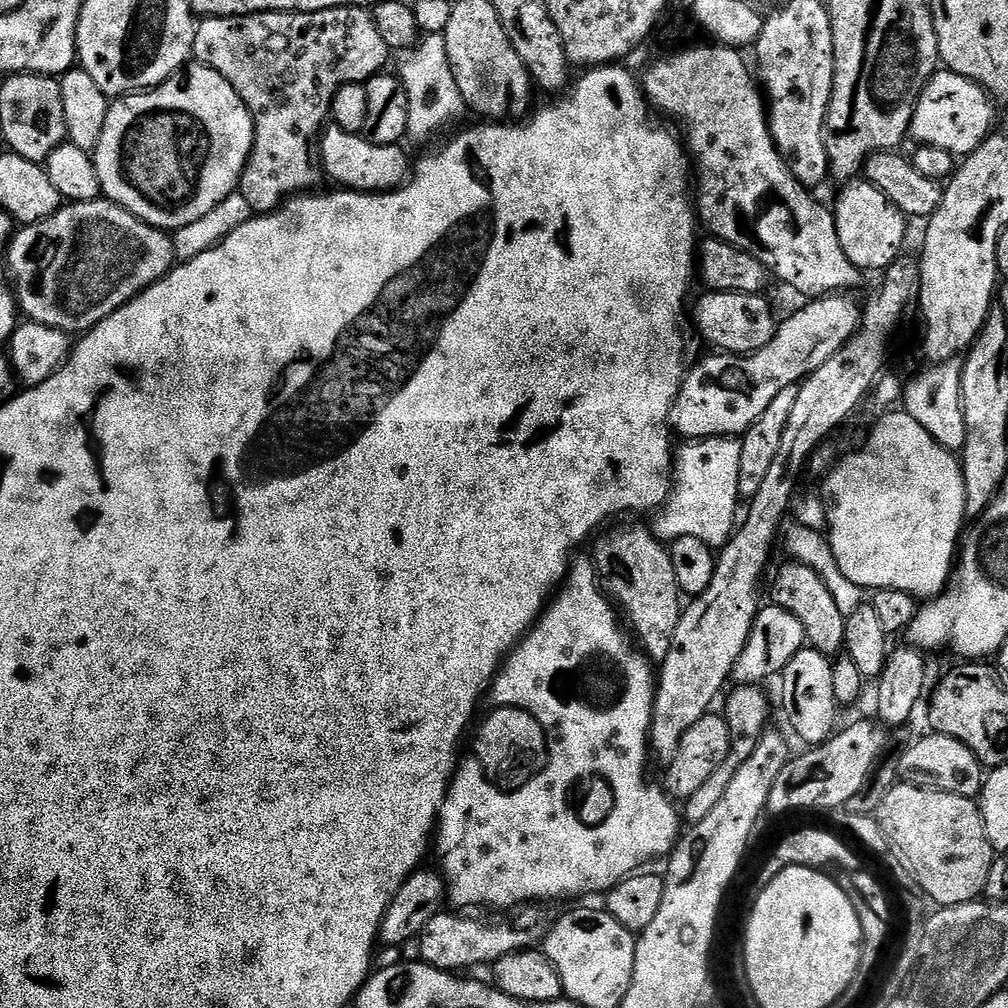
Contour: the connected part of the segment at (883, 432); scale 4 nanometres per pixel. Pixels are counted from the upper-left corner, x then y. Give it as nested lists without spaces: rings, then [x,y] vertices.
[[[897,410],[889,416],[884,416],[872,428],[872,433],[868,436],[868,441],[857,450],[853,456],[848,456],[844,461],[837,463],[823,477],[824,480],[824,501],[823,507],[826,509],[826,537],[828,544],[833,550],[837,566],[841,568],[842,574],[857,584],[863,590],[879,590],[881,588],[893,588],[902,592],[908,592],[917,598],[935,598],[944,591],[949,583],[950,575],[954,570],[954,557],[958,552],[958,541],[965,531],[966,523],[966,486],[964,485],[964,469],[961,461],[956,460],[949,449],[943,448],[938,441],[930,438],[914,418],[910,418],[907,412]]]

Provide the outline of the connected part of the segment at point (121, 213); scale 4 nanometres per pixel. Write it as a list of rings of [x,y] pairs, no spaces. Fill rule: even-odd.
[[[107,198],[90,202],[68,202],[50,218],[21,227],[8,241],[8,269],[19,311],[33,324],[48,326],[69,334],[86,334],[123,304],[164,279],[174,267],[176,255],[172,249],[172,236],[161,228],[154,228],[130,214],[122,206]]]

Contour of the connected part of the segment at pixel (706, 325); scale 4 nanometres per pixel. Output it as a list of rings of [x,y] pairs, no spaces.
[[[705,291],[704,297],[696,304],[696,328],[700,336],[708,344],[713,344],[713,349],[724,354],[734,356],[747,356],[765,348],[776,337],[778,327],[777,317],[772,317],[772,308],[768,305],[767,295],[742,294],[741,292],[710,292]]]

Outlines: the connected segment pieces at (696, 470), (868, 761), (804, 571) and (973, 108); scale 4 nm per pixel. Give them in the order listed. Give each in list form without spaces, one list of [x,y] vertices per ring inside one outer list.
[[[708,437],[693,441],[684,450],[675,453],[673,461],[672,489],[665,504],[657,513],[652,529],[662,542],[680,540],[682,537],[696,538],[708,547],[718,550],[724,547],[736,526],[736,506],[740,502],[738,490],[739,463],[741,462],[741,439],[737,437]]]
[[[875,719],[872,720],[860,720],[849,728],[841,727],[824,743],[804,750],[797,760],[796,757],[789,759],[782,774],[774,778],[774,786],[770,786],[767,811],[792,812],[795,808],[843,809],[848,805],[850,798],[862,790],[872,775],[886,747],[885,729]]]
[[[795,562],[785,563],[777,570],[776,577],[772,580],[771,603],[792,614],[802,624],[807,643],[821,656],[835,657],[844,647],[846,618],[838,612],[838,607],[834,598],[830,596],[825,582],[814,570]]]
[[[947,70],[937,71],[932,81],[924,87],[924,93],[914,110],[911,139],[916,139],[917,145],[942,146],[942,150],[963,158],[983,144],[993,131],[992,107],[993,101],[979,84]]]

